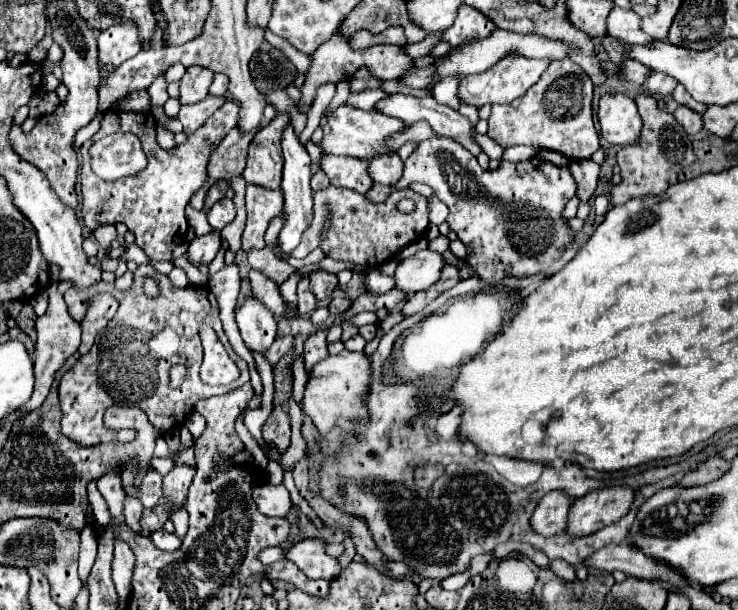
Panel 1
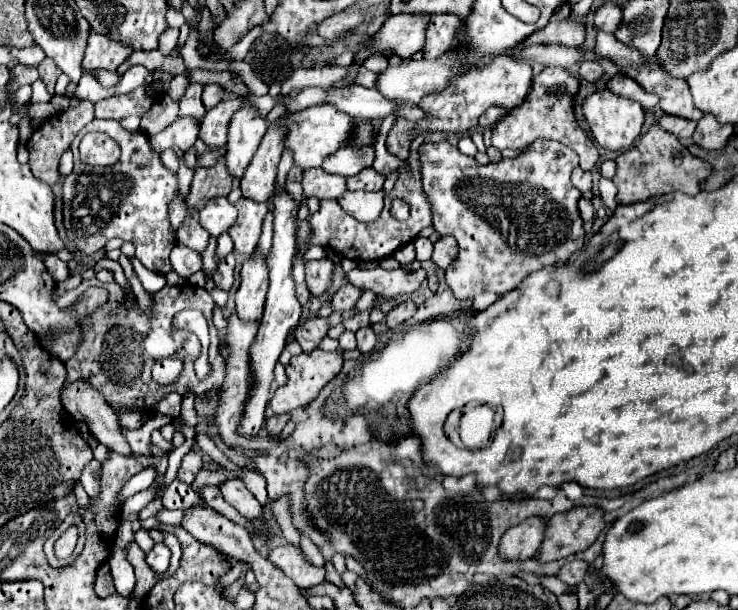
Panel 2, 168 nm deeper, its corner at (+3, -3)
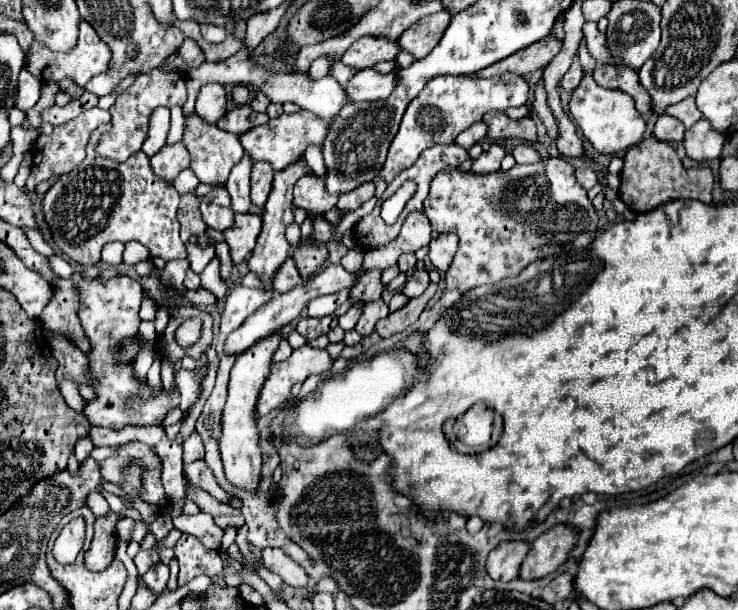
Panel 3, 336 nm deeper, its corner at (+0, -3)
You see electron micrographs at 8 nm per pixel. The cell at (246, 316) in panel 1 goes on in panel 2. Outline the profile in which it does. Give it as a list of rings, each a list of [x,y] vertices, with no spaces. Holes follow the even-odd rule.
[[[253,254],[245,260],[241,270],[241,286],[235,294],[237,316],[243,322],[259,322],[265,308],[265,292],[269,286],[269,276],[265,268],[265,258]]]

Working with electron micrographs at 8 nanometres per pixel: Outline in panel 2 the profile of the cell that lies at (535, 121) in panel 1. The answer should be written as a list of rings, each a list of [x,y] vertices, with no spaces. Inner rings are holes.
[[[545,68],[543,72],[539,72],[533,78],[533,86],[525,102],[513,110],[507,110],[507,114],[499,118],[499,122],[493,126],[493,146],[499,150],[523,150],[537,138],[549,138],[575,150],[579,154],[579,166],[583,170],[593,170],[599,160],[599,152],[589,136],[583,132],[583,128],[577,124],[573,110],[579,86],[581,80],[565,68]]]

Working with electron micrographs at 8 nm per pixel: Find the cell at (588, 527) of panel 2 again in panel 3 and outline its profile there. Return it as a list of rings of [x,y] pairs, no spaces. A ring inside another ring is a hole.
[[[554,526],[534,540],[528,556],[520,566],[518,578],[538,580],[556,572],[568,558],[568,552],[578,542],[578,532],[570,526]]]

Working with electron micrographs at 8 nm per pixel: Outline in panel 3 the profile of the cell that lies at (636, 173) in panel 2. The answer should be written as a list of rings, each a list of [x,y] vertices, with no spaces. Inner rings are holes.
[[[646,138],[626,152],[620,180],[622,180],[618,190],[620,200],[624,200],[626,206],[638,214],[650,212],[678,198],[700,200],[704,204],[712,202],[712,170],[710,168],[686,170],[680,158],[676,156],[676,150],[670,144],[660,142],[656,138]]]

